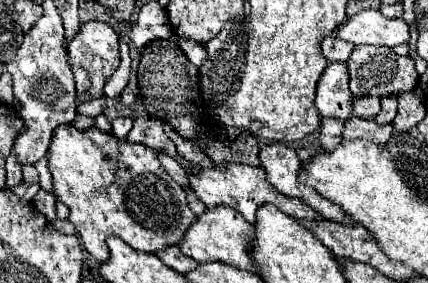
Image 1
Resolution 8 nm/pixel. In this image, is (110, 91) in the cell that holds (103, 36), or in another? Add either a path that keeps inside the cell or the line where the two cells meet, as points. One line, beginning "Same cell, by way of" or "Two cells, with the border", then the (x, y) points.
Two cells, with the border (105, 97), (104, 86), (106, 85), (108, 78), (111, 78), (112, 74), (116, 73), (116, 70), (120, 67), (121, 62), (119, 53), (118, 30)

